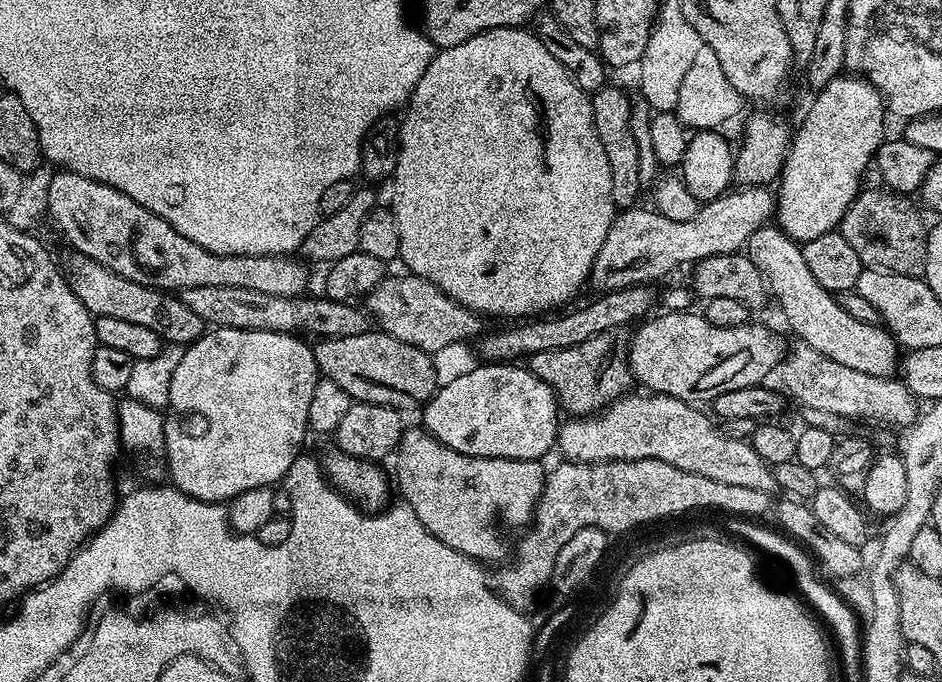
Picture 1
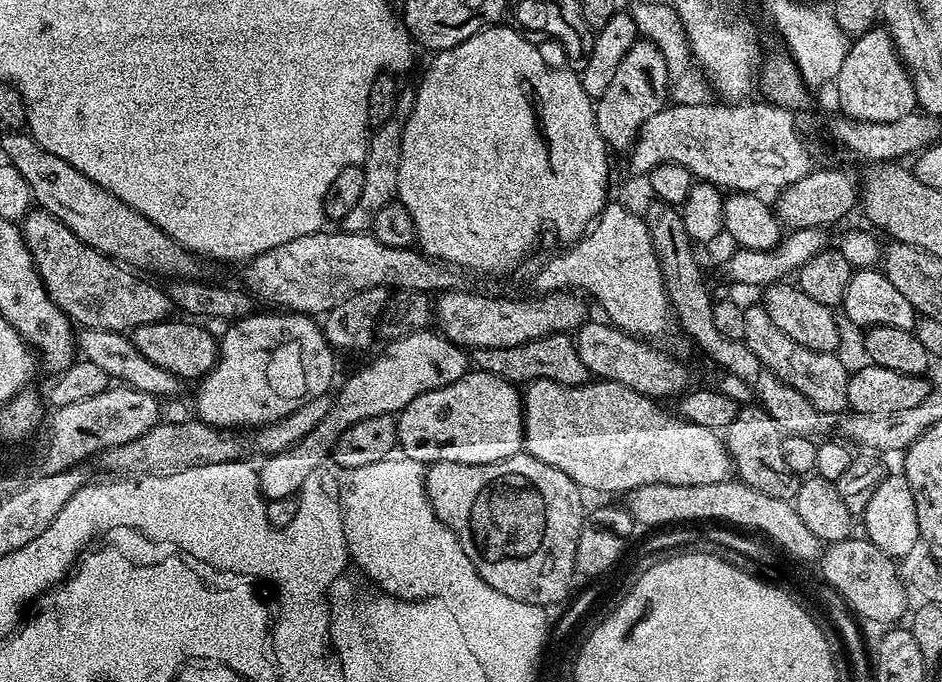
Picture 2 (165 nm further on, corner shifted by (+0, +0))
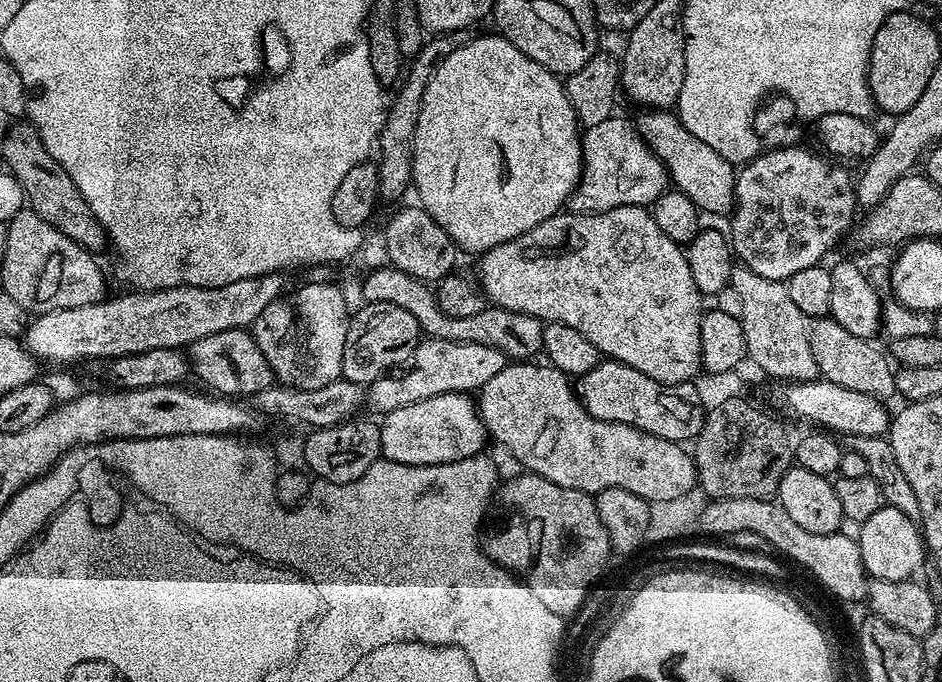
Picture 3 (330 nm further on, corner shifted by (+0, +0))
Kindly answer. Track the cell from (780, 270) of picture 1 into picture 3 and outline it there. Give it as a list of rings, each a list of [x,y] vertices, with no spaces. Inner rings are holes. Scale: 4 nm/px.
[[[644,110],[641,116],[634,120],[634,127],[639,132],[640,137],[644,139],[645,144],[651,148],[652,153],[664,163],[664,170],[668,173],[668,179],[679,191],[686,194],[696,203],[696,207],[701,213],[708,214],[713,212],[714,215],[720,216],[723,212],[726,214],[733,211],[736,202],[736,178],[737,169],[718,150],[713,150],[711,146],[706,146],[702,136],[696,135],[691,127],[687,128],[672,110]]]

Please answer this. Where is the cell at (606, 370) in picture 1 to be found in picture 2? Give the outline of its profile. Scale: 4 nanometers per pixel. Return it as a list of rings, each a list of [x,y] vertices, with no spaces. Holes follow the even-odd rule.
[[[562,332],[531,340],[522,346],[473,348],[470,360],[479,371],[500,376],[517,386],[527,386],[533,380],[549,380],[563,384],[565,388],[573,388],[579,384],[589,383],[590,380],[590,373],[586,370],[582,358],[578,358],[576,353],[575,339]]]

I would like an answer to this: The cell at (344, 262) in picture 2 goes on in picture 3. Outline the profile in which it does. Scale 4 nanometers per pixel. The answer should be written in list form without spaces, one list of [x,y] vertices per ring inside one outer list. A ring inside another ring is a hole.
[[[645,205],[618,206],[605,212],[564,210],[518,238],[494,246],[479,260],[478,283],[495,307],[570,326],[586,342],[594,342],[601,357],[634,366],[654,382],[686,384],[701,371],[700,291],[694,286],[685,249],[658,230],[658,222]]]

